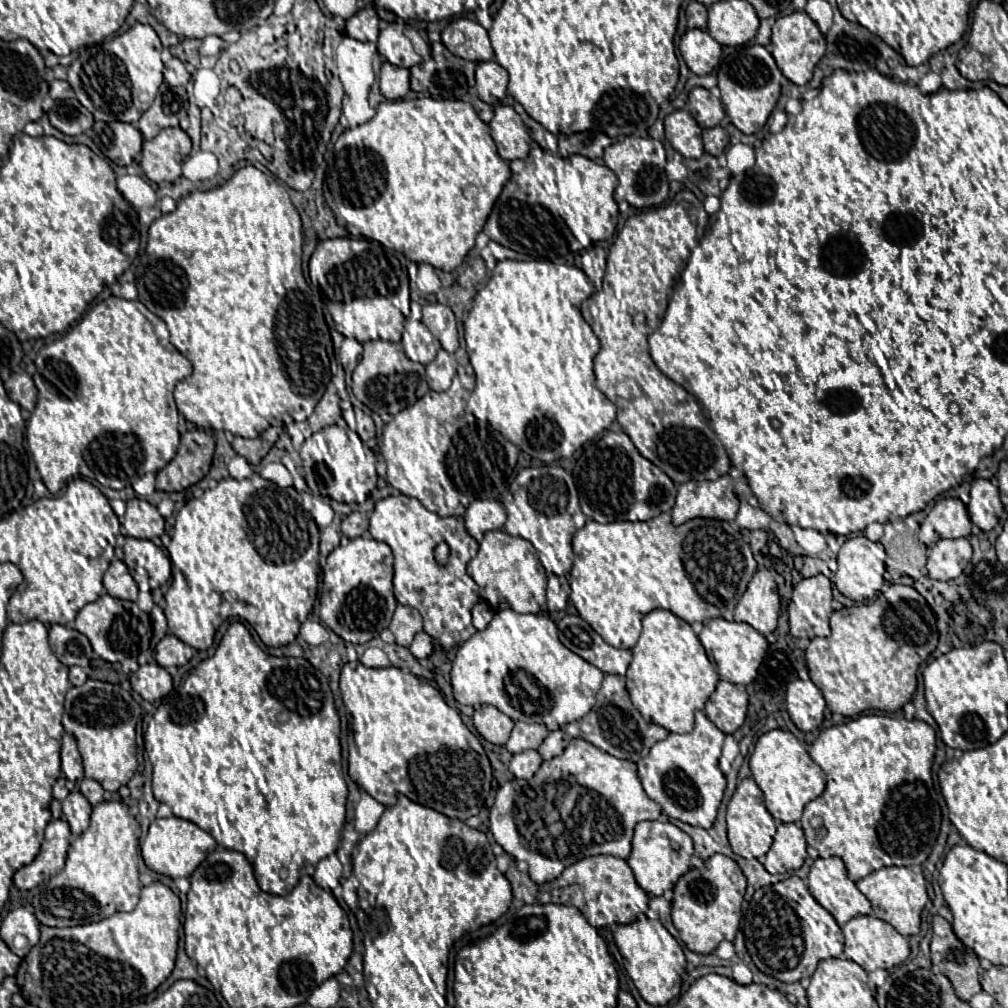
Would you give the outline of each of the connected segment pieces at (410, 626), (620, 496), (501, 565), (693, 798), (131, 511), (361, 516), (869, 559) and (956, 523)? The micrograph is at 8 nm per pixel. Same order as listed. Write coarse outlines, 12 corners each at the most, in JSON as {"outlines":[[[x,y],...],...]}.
{"outlines":[[[398,605],[390,631],[398,645],[408,647],[422,631],[414,607]],[[624,431],[588,441],[572,477],[598,523],[670,511],[676,485]],[[488,531],[468,575],[492,609],[546,613],[530,541]],[[704,711],[638,761],[668,817],[710,829],[724,733]],[[128,499],[122,523],[130,537],[164,533],[164,517],[144,499]],[[350,513],[342,519],[342,533],[350,539],[366,535],[368,515]],[[864,535],[838,551],[834,585],[854,601],[884,583],[886,552]],[[940,499],[920,529],[920,541],[970,535],[960,499]]]}

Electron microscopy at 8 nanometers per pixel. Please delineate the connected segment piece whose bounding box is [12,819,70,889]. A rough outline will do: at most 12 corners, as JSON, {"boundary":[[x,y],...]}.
{"boundary":[[64,819],[46,825],[40,853],[12,881],[34,889],[66,861],[70,827]]}

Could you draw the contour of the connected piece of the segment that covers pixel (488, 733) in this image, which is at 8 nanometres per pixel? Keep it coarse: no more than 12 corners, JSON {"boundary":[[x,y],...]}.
{"boundary":[[478,705],[476,731],[504,745],[514,721],[492,705]]}

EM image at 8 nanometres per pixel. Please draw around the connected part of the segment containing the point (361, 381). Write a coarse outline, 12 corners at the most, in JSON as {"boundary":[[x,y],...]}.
{"boundary":[[366,341],[352,393],[396,415],[418,399],[424,365],[400,343]]}

